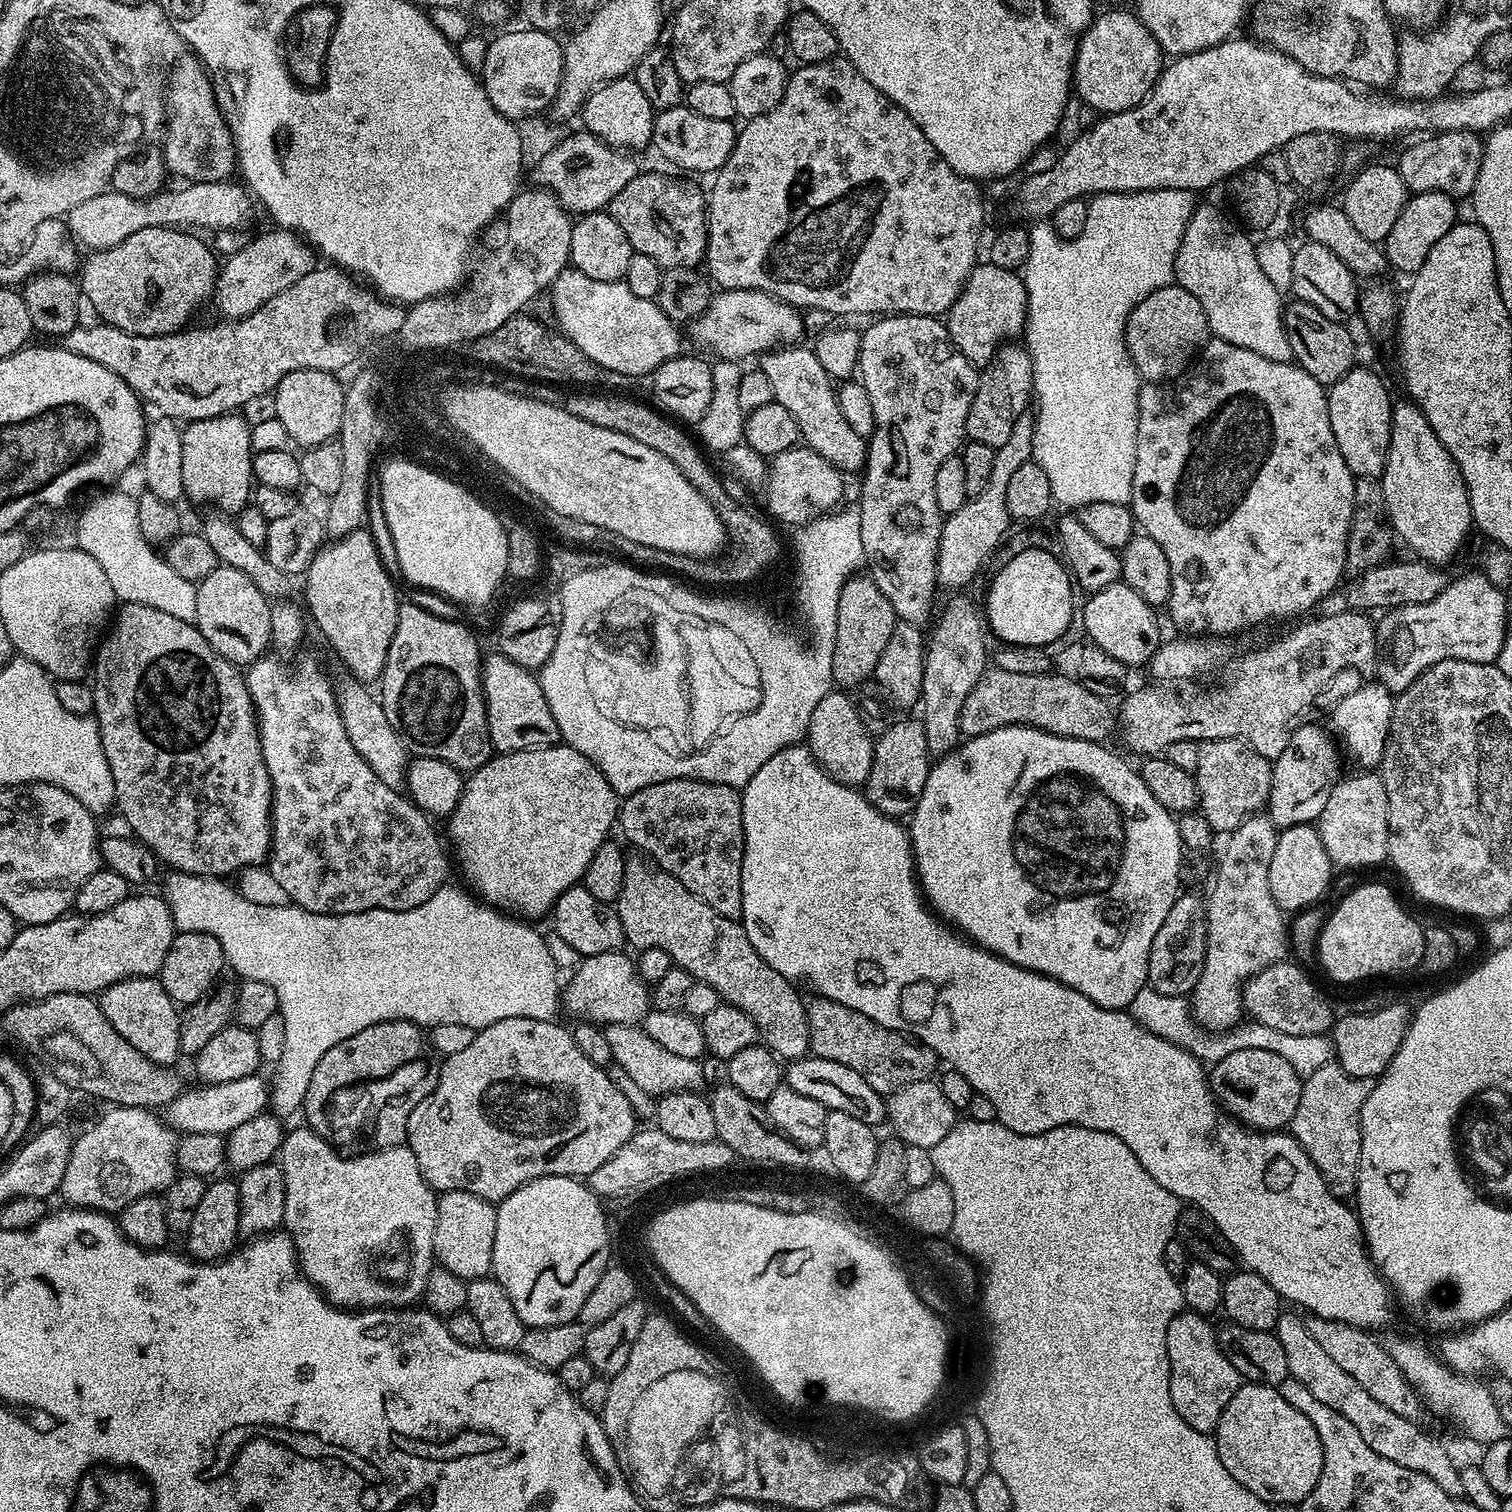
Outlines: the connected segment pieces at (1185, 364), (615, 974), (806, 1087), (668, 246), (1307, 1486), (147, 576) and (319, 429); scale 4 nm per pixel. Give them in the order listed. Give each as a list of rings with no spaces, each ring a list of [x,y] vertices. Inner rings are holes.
[[[1177,284],[1160,287],[1136,304],[1125,324],[1131,360],[1141,379],[1151,383],[1168,382],[1183,375],[1211,336],[1201,302]]]
[[[627,951],[603,952],[581,959],[572,976],[562,988],[562,1008],[573,1016],[573,1021],[587,1022],[589,1024],[599,1024],[607,1026],[609,1024],[640,1024],[644,1015],[650,1011],[650,988],[644,983],[643,978],[636,972],[636,962],[631,955],[627,956]]]
[[[806,1055],[799,1060],[791,1061],[786,1068],[786,1087],[798,1090],[798,1094],[806,1094],[806,1098],[814,1098],[814,1102],[822,1102],[829,1112],[850,1114],[862,1122],[879,1126],[886,1120],[886,1100],[858,1070],[850,1070],[850,1066],[842,1066],[842,1062],[827,1060],[821,1056]]]
[[[641,171],[635,176],[608,204],[608,216],[622,226],[626,238],[630,238],[633,252],[646,254],[646,258],[654,258],[660,267],[665,268],[696,268],[704,259],[704,251],[708,245],[708,214],[706,196],[692,184],[679,184],[676,180],[667,180],[656,172]]]
[[[1241,1383],[1240,1388],[1226,1402],[1226,1410],[1222,1410],[1222,1418],[1218,1418],[1218,1426],[1214,1433],[1218,1458],[1222,1458],[1222,1466],[1234,1474],[1250,1494],[1258,1494],[1266,1503],[1299,1504],[1314,1490],[1324,1465],[1324,1447],[1318,1438],[1318,1430],[1306,1418],[1306,1414],[1294,1410],[1286,1398],[1282,1398],[1279,1387],[1270,1384]]]
[[[108,492],[100,496],[80,516],[76,524],[75,547],[81,548],[110,578],[117,601],[125,604],[154,606],[166,614],[174,614],[189,622],[196,618],[196,584],[182,578],[168,565],[165,557],[144,539],[138,526],[136,496],[124,492]]]
[[[294,370],[290,374],[286,374],[286,378],[282,378],[282,382],[278,382],[274,393],[274,399],[276,399],[274,418],[278,422],[282,422],[282,426],[286,426],[286,434],[293,445],[300,444],[301,449],[313,448],[319,444],[335,441],[339,437],[340,427],[342,426],[345,385],[339,384],[336,380],[339,379],[331,372]]]

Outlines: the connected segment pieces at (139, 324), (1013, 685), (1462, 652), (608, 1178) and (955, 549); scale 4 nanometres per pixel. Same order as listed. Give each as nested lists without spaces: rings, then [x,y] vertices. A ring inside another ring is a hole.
[[[159,227],[138,230],[118,242],[112,249],[93,251],[79,269],[78,283],[83,299],[92,303],[99,319],[106,324],[113,324],[116,328],[126,330],[130,334],[139,336],[169,336],[172,332],[179,332],[189,327],[192,315],[213,299],[218,275],[218,256],[206,243],[203,244],[188,230],[179,227]]]
[[[995,666],[989,667],[984,675],[978,678],[977,685],[970,691],[965,705],[962,706],[961,733],[971,738],[990,734],[990,730],[1002,730],[1006,726],[1021,724],[1038,730],[1046,730],[1055,736],[1108,742],[1118,728],[1117,713],[1108,705],[1111,703],[1105,697],[1086,690],[1086,686],[1082,686],[1082,682],[1071,675],[1068,675],[1069,677],[1054,675],[1049,673],[1014,674],[1013,671],[1002,670]]]
[[[1473,570],[1456,580],[1451,579],[1437,598],[1414,606],[1391,608],[1377,621],[1378,659],[1376,676],[1379,683],[1392,694],[1405,692],[1430,666],[1442,661],[1495,663],[1500,656],[1505,631],[1510,626],[1505,591],[1494,586],[1484,574]]]
[[[644,1126],[634,1133],[594,1174],[586,1178],[586,1183],[597,1196],[626,1195],[631,1197],[634,1192],[644,1192],[647,1188],[656,1188],[667,1180],[676,1180],[679,1176],[692,1176],[695,1172],[716,1172],[728,1163],[733,1163],[734,1157],[730,1146],[719,1140],[710,1142],[678,1142],[678,1138],[670,1138],[670,1134],[662,1134],[662,1130],[655,1126]]]
[[[1028,414],[1019,416],[1014,422],[1014,431],[1010,433],[1010,439],[1002,442],[1002,446],[996,449],[994,467],[990,473],[990,482],[986,482],[986,490],[968,499],[962,510],[954,510],[954,514],[950,514],[944,520],[940,531],[936,567],[936,579],[941,587],[956,588],[952,590],[967,587],[974,576],[987,565],[984,563],[991,558],[992,551],[999,546],[1000,539],[1007,534],[1010,517],[1006,510],[1006,489],[1014,473],[1023,464],[1032,460],[1033,434],[1033,417]]]

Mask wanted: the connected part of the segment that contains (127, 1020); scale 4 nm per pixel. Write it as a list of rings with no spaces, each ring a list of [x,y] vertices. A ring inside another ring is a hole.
[[[131,976],[129,980],[119,980],[99,993],[98,1003],[110,1026],[114,1026],[114,1030],[134,1046],[134,1050],[146,1054],[150,1062],[172,1066],[177,1063],[176,1059],[181,1059],[182,1016],[178,1005],[168,997],[156,976]]]

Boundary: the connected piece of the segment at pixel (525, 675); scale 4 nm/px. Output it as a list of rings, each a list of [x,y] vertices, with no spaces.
[[[492,650],[482,660],[482,683],[488,733],[497,753],[552,746],[560,740],[558,722],[554,722],[554,714],[550,714],[550,702],[546,702],[546,694],[542,694],[535,671],[510,662],[499,650]]]

